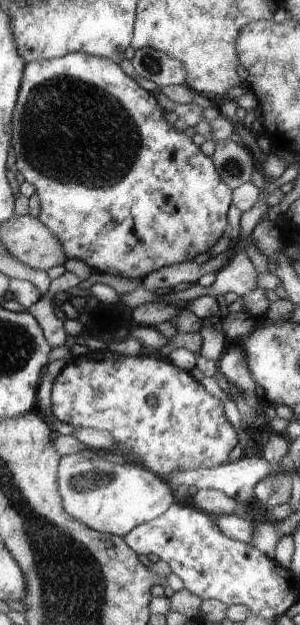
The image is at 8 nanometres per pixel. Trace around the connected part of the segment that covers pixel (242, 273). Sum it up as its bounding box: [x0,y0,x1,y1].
[159,250,259,303]

